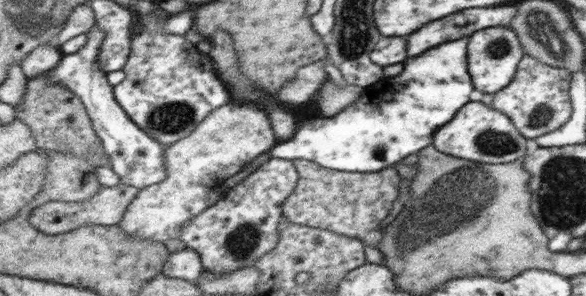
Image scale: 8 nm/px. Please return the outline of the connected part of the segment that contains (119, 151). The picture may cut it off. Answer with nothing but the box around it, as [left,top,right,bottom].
[39,25,168,189]

